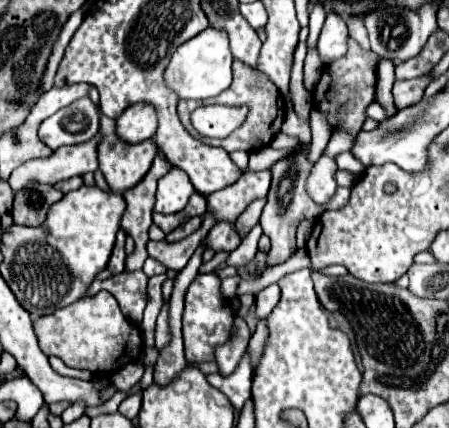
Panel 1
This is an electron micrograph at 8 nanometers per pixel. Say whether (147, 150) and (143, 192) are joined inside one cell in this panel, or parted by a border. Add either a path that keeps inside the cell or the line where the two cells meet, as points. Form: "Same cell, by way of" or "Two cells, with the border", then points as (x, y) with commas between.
Two cells, with the border (123, 194), (128, 189), (133, 189), (138, 185), (150, 172), (150, 167), (154, 159), (159, 155), (159, 150)

